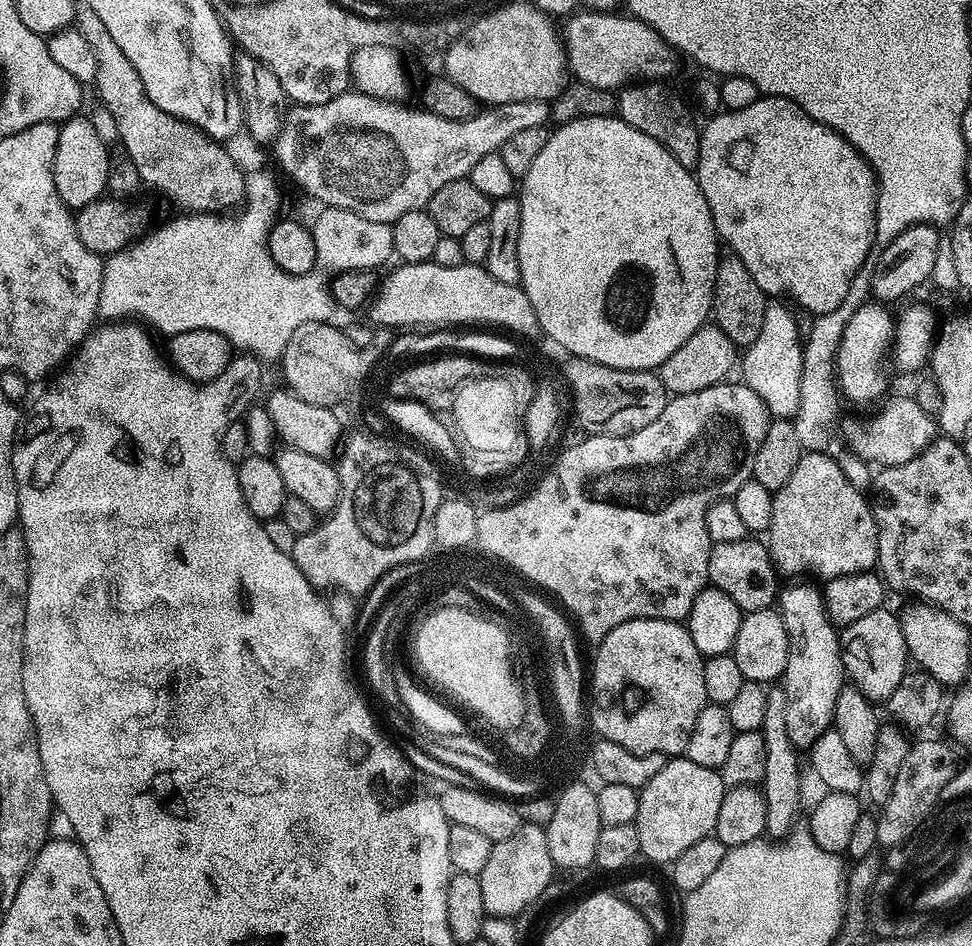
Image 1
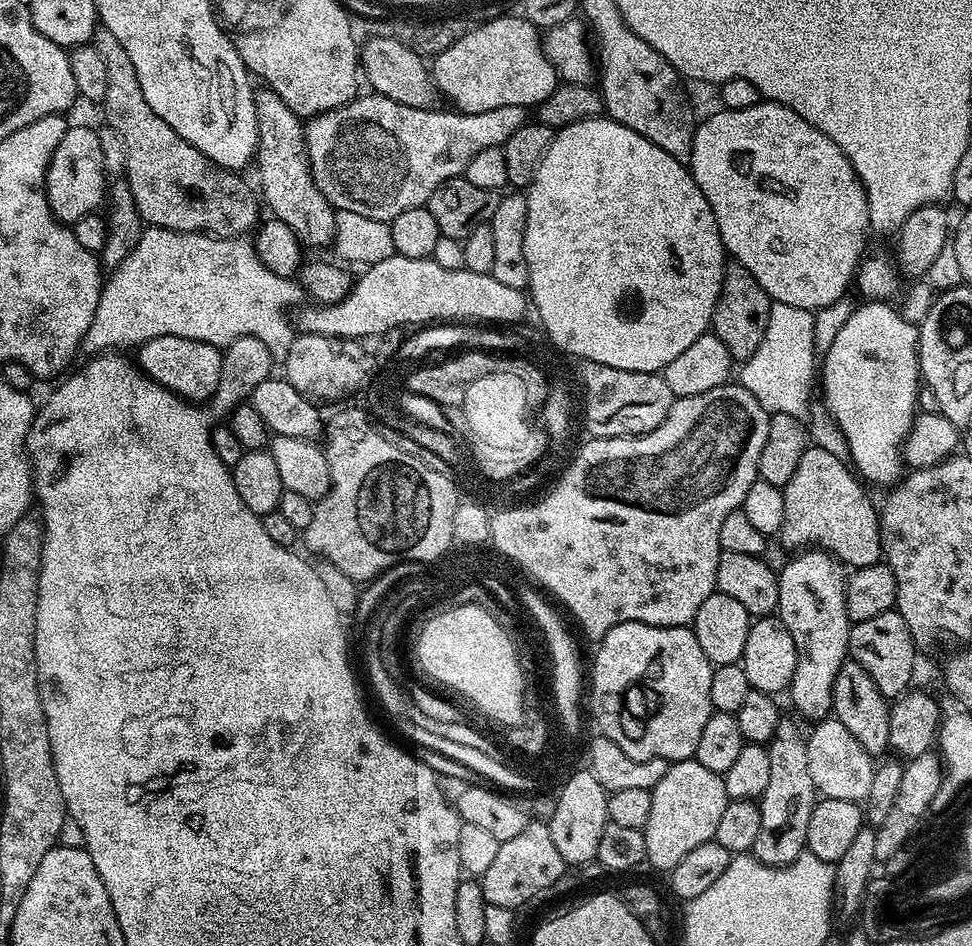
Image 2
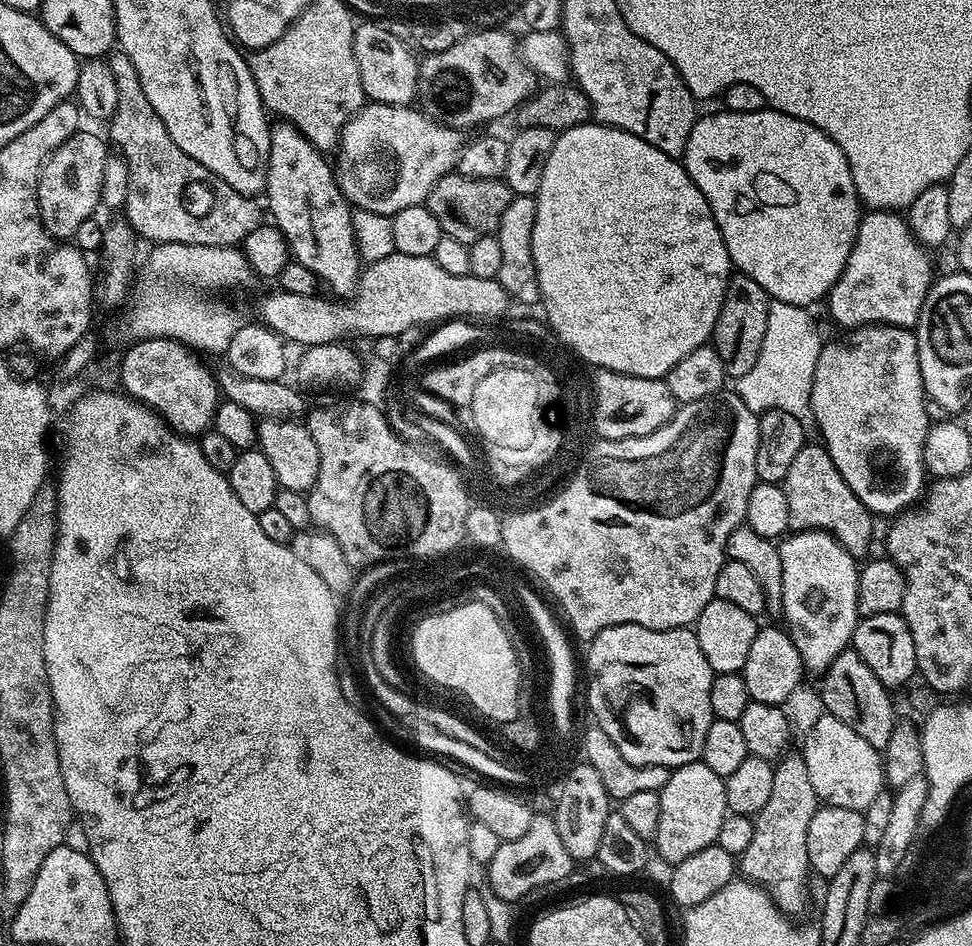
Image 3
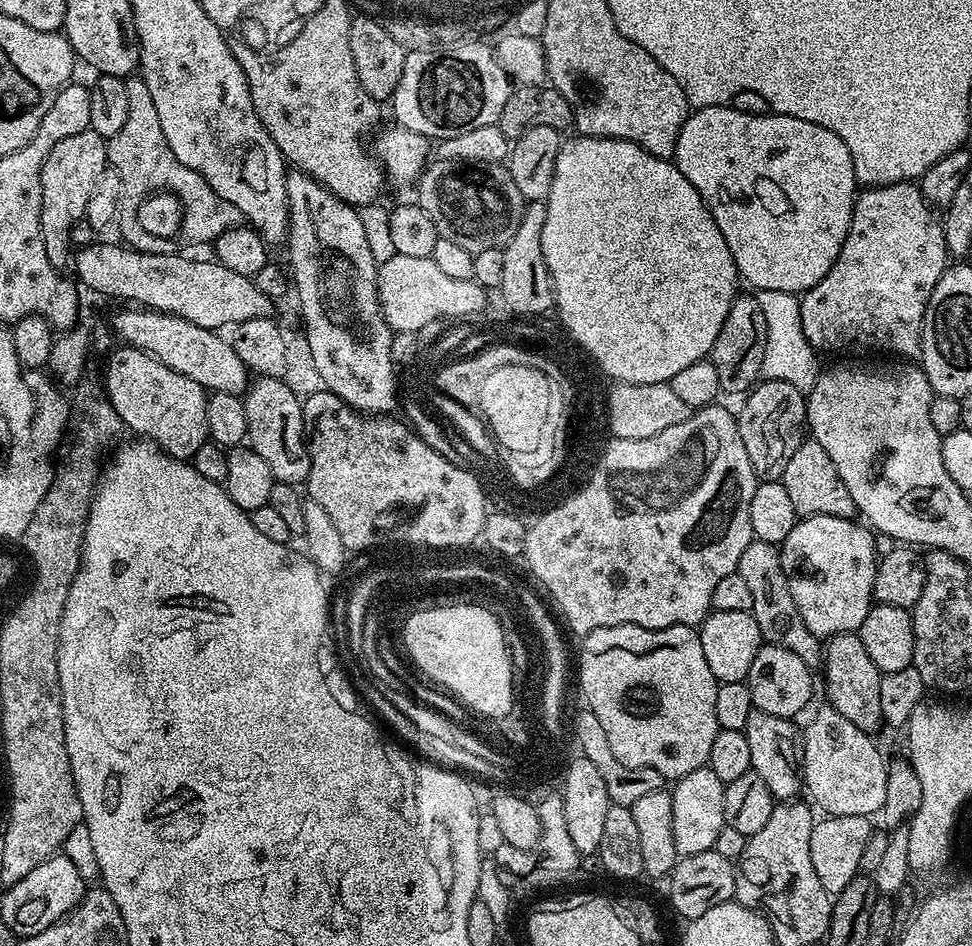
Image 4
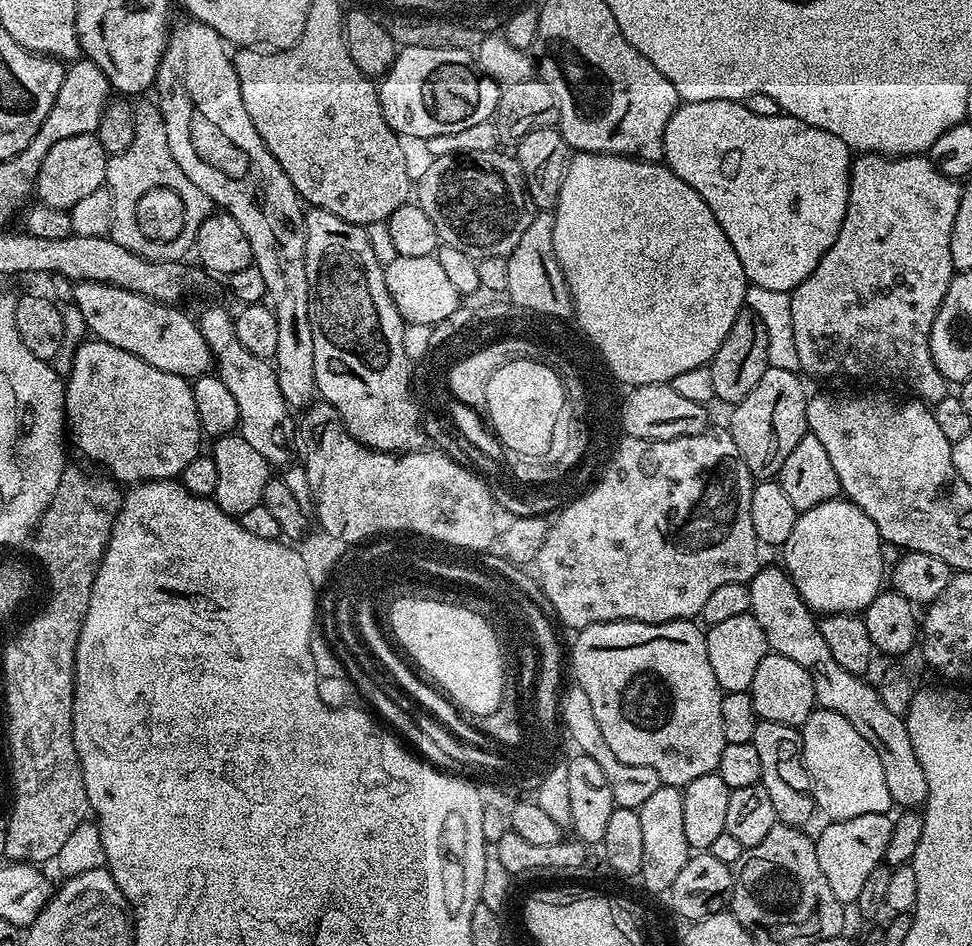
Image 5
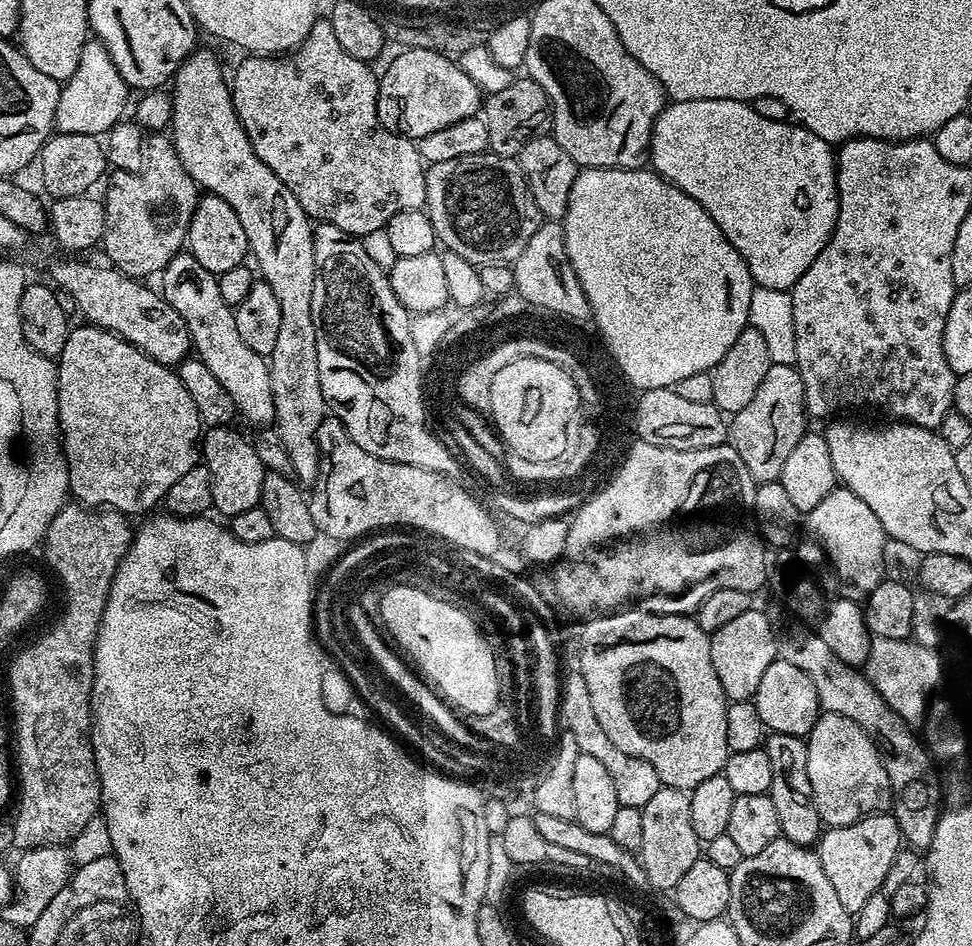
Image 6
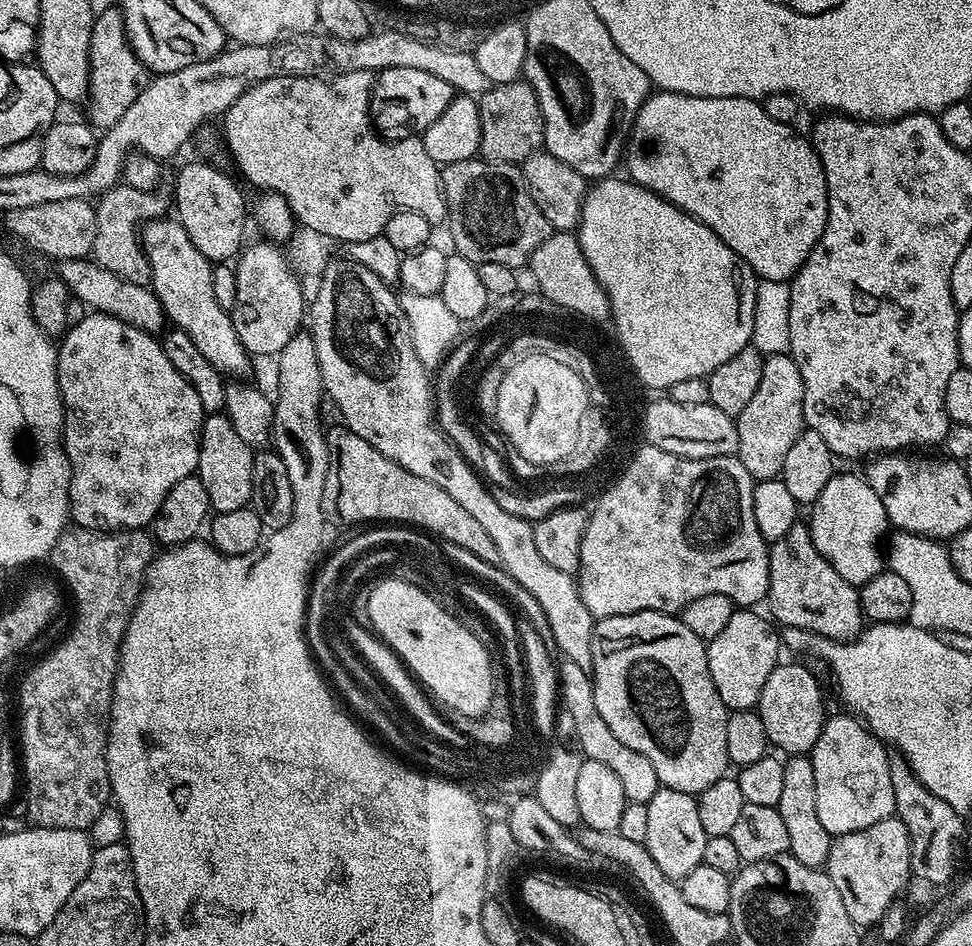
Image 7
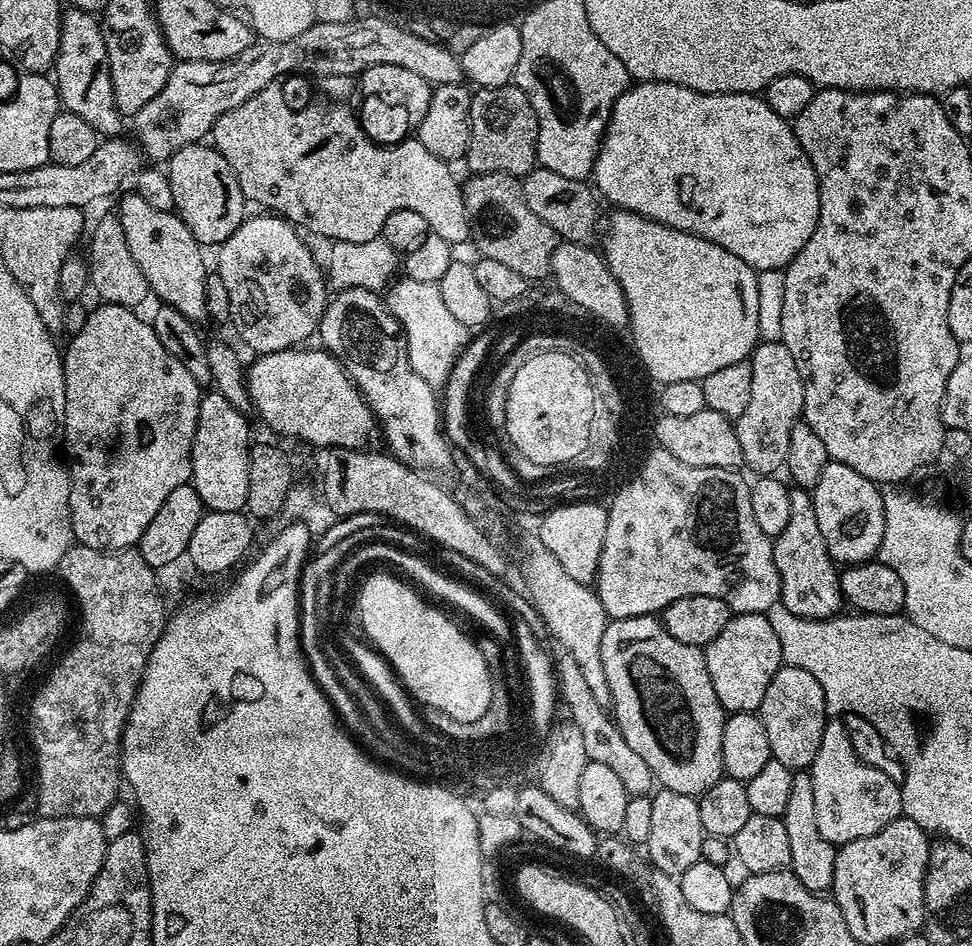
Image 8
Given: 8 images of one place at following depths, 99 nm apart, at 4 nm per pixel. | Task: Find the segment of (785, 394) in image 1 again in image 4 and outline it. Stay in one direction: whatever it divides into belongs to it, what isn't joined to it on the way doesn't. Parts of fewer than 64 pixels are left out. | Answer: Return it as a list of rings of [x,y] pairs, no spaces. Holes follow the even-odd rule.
[[[759,289],[755,293],[758,306],[762,306],[762,314],[766,314],[766,354],[762,358],[761,377],[764,380],[788,382],[798,391],[807,394],[816,385],[820,377],[822,363],[817,349],[812,347],[802,330],[802,314],[800,313],[800,296],[786,290]]]

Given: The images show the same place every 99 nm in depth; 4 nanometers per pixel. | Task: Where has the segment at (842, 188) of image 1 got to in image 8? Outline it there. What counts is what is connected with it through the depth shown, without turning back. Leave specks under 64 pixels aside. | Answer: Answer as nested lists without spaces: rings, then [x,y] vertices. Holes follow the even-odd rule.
[[[645,80],[643,82],[633,83],[628,87],[623,94],[618,98],[618,102],[612,107],[612,117],[608,119],[608,129],[604,132],[604,140],[600,143],[600,152],[596,156],[596,165],[592,167],[591,179],[596,180],[594,188],[601,197],[604,196],[610,203],[616,204],[617,209],[625,212],[636,212],[640,216],[650,218],[659,224],[665,224],[671,228],[676,228],[679,232],[693,232],[695,236],[706,238],[710,242],[714,242],[718,246],[722,246],[722,250],[730,250],[730,254],[738,254],[738,258],[742,258],[742,262],[746,262],[746,266],[755,268],[757,273],[765,272],[766,270],[781,270],[788,267],[788,263],[795,258],[798,250],[802,250],[802,246],[806,246],[806,242],[810,242],[810,234],[814,234],[814,230],[818,226],[818,210],[820,203],[818,202],[818,178],[814,174],[814,166],[810,162],[810,158],[806,154],[806,150],[802,150],[802,146],[796,137],[796,129],[791,123],[782,118],[778,118],[778,114],[774,114],[774,110],[770,110],[770,106],[766,106],[763,95],[753,94],[751,92],[731,92],[730,94],[706,94],[705,92],[695,92],[681,84],[674,82],[658,82],[657,80]]]

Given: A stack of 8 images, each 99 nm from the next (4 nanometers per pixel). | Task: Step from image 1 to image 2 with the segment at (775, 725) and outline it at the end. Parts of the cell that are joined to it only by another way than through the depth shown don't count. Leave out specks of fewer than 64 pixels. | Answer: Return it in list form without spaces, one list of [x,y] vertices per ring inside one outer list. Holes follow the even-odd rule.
[[[788,718],[781,719],[774,738],[767,745],[770,754],[770,779],[759,798],[762,814],[762,830],[754,842],[751,855],[763,864],[783,866],[796,861],[806,848],[806,826],[810,826],[810,814],[814,810],[818,793],[814,778],[810,778],[810,758],[805,733],[796,729]]]

